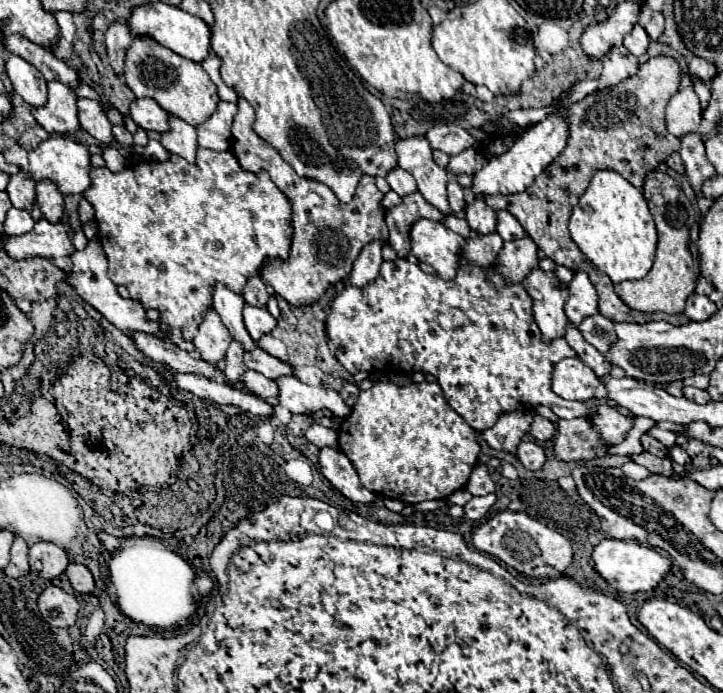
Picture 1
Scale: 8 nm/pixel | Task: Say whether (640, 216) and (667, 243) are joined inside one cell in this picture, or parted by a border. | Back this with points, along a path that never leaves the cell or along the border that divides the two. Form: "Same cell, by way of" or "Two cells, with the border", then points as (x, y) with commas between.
Two cells, with the border (657, 234), (657, 242)

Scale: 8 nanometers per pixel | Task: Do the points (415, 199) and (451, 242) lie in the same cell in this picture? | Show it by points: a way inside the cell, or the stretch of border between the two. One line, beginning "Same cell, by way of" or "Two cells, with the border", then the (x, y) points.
Two cells, with the border (411, 253), (408, 236), (412, 224), (420, 218), (440, 221)

